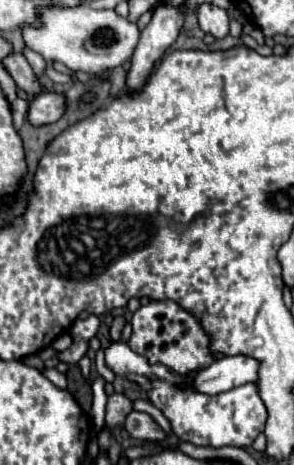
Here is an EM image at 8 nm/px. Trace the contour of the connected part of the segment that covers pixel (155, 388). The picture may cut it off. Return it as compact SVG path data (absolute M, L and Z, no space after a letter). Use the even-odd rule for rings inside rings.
M116 341L110 343L104 349L106 355L106 365L122 377L128 377L130 381L138 383L150 397L150 403L156 405L164 417L170 421L174 435L180 441L192 443L192 445L202 445L202 447L250 447L258 433L264 431L266 423L266 407L256 391L256 383L246 383L242 387L236 387L226 393L218 395L204 395L204 393L194 393L188 387L178 389L176 385L184 379L194 377L190 375L178 375L168 371L164 365L150 365L142 355L134 353L128 343Z

